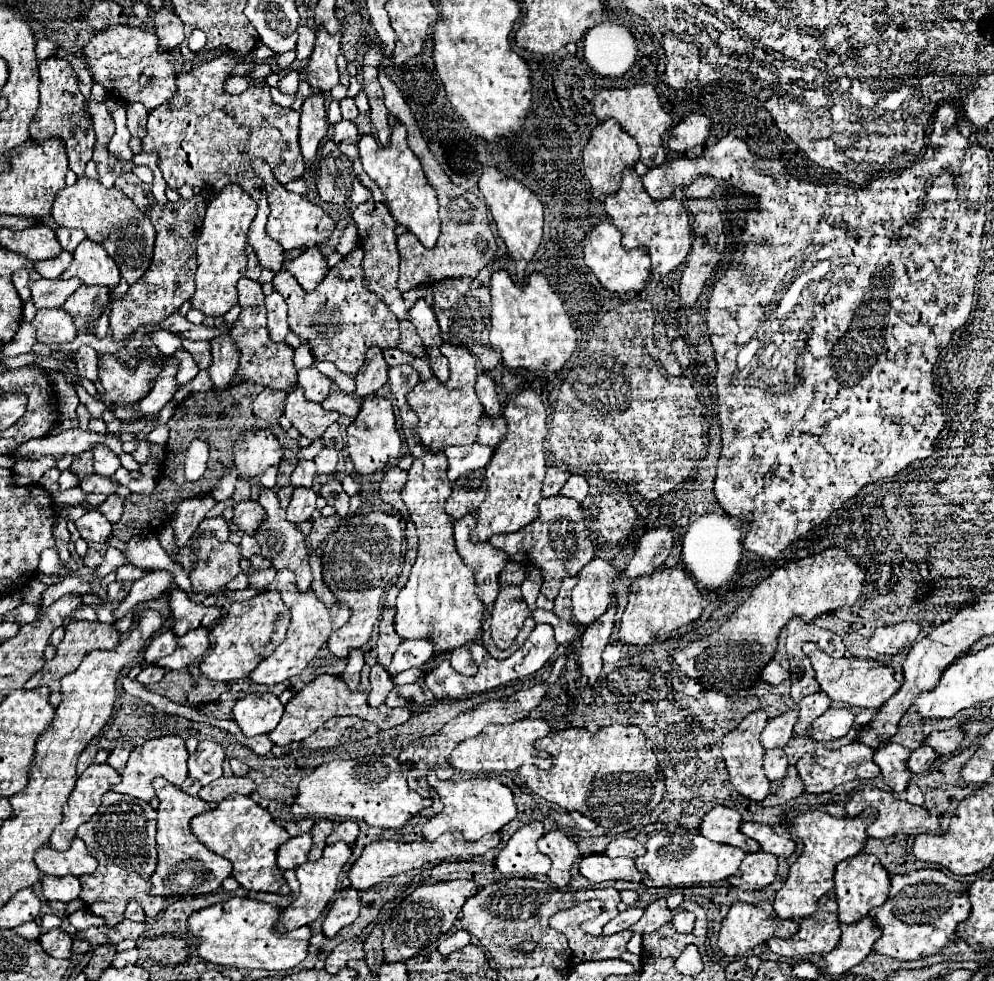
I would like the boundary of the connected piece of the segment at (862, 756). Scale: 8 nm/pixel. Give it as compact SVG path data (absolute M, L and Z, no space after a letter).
M850 743L840 749L826 749L826 747L816 747L810 753L806 753L798 763L796 769L804 781L806 793L826 793L832 791L834 787L852 781L852 779L872 779L880 777L882 771L880 767L872 761L874 749L864 745L864 743Z

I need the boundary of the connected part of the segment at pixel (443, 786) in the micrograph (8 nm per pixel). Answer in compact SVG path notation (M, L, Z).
M428 773L430 787L436 789L440 801L444 803L442 813L424 823L422 833L428 841L436 841L446 831L460 831L466 841L476 841L486 833L500 831L508 821L512 821L518 813L512 791L502 785L498 779L468 779L468 781L440 781L436 773Z

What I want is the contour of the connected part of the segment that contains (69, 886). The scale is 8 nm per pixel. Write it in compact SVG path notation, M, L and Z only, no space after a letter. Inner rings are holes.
M44 875L42 877L42 889L44 889L44 897L48 901L62 901L62 903L70 903L80 895L80 881L72 875L66 877L50 877Z

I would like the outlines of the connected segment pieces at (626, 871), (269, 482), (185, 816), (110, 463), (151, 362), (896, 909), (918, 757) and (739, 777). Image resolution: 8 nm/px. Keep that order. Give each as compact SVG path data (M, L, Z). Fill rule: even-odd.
M606 855L582 857L580 873L592 883L610 881L610 879L624 879L636 883L642 881L642 873L634 867L634 859L628 857L616 857L616 859L610 859Z
M278 465L269 467L264 473L258 475L259 483L266 488L273 488L276 485Z
M157 777L153 781L153 787L157 798L160 799L158 805L158 833L156 833L156 849L158 849L158 863L156 871L150 877L150 893L160 895L160 897L182 897L182 895L202 895L216 891L226 877L232 873L232 863L228 859L214 855L204 843L198 841L198 837L190 831L190 819L198 813L210 811L212 807L202 801L200 797L186 795L182 789L174 787L163 777Z
M98 445L98 447L92 449L92 453L94 453L94 473L98 473L98 475L114 475L116 469L120 467L118 455L114 455L108 447Z
M140 349L138 365L132 369L114 355L98 353L98 381L100 381L100 399L108 407L118 403L134 403L148 395L154 381L160 377L166 357L150 357L146 349Z
M936 869L894 875L886 903L872 911L872 921L882 931L882 937L874 943L874 953L882 953L898 961L914 961L934 955L954 941L956 925L968 917L968 891L960 881L950 879Z
M922 745L922 747L918 747L918 749L912 751L912 755L910 755L910 759L908 759L908 767L910 767L912 773L920 773L920 771L930 769L930 765L932 765L936 759L938 759L938 753L936 753L932 747Z
M752 711L734 731L724 735L724 739L722 739L722 753L724 753L724 761L726 761L726 769L728 769L732 785L736 787L736 791L740 795L744 795L756 803L764 801L764 797L768 795L768 789L770 789L770 781L766 779L766 775L762 771L764 747L760 745L760 733L766 727L766 723L768 723L768 717L764 711Z

